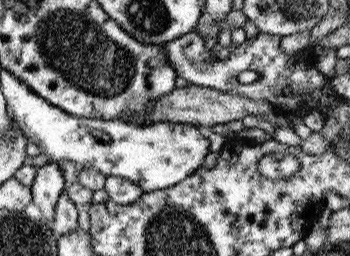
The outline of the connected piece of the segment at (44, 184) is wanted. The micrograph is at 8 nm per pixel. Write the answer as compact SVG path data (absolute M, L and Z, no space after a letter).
M50 161L36 168L33 183L29 187L31 201L47 220L53 219L55 203L59 199L63 187L65 187L63 173L55 162Z

